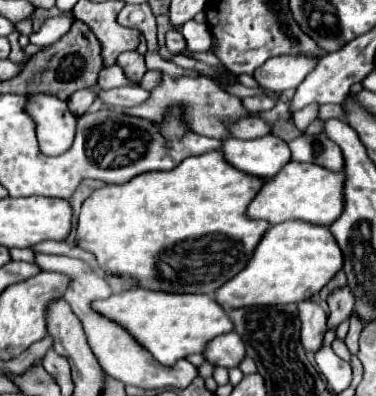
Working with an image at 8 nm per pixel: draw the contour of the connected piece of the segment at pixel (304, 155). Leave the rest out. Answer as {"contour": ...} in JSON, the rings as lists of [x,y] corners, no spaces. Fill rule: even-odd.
{"contour":[[[324,132],[316,134],[316,136],[300,134],[298,138],[294,138],[290,142],[290,150],[292,150],[292,160],[316,162],[334,172],[340,172],[344,168],[342,150]]]}

